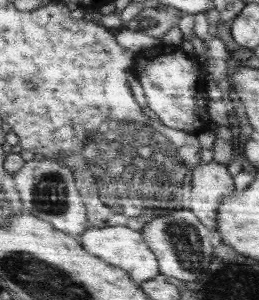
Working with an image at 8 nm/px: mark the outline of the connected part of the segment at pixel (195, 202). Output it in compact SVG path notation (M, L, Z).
M211 160L195 167L193 185L190 192L190 210L199 221L215 229L215 215L221 203L221 197L233 191L233 179L227 173L225 164Z

